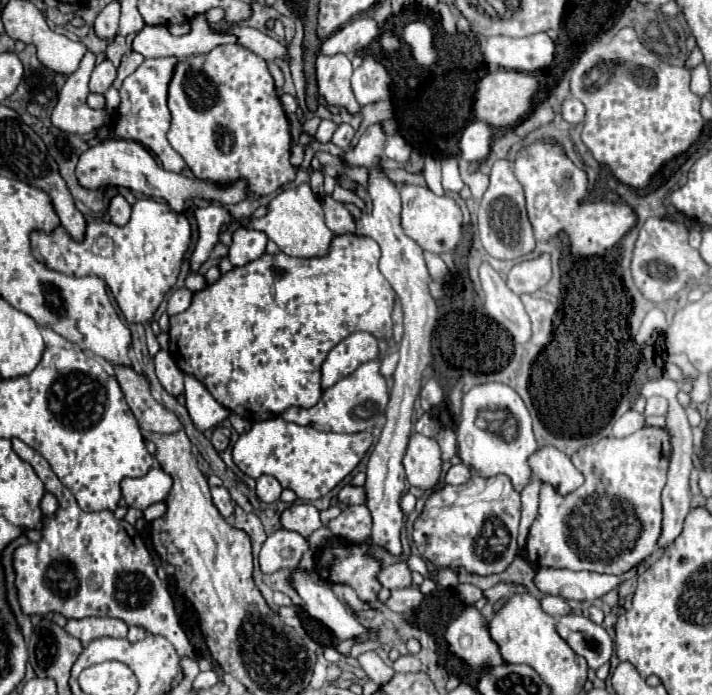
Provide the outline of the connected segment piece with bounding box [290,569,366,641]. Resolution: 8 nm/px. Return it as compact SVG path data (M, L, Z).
M296 569L296 571L292 571L290 581L294 583L298 595L304 599L308 615L314 617L316 621L324 623L336 635L338 641L354 639L366 631L354 619L354 615L344 607L344 603L334 595L334 591L330 587L312 583L310 573Z

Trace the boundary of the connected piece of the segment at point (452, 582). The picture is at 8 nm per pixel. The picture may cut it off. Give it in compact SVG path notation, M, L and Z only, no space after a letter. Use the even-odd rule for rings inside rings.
M440 569L440 573L436 575L436 581L440 587L456 587L458 585L458 575L450 569Z

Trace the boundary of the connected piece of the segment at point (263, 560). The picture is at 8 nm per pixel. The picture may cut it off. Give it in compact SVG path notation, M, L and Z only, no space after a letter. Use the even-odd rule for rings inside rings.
M280 529L264 541L260 559L258 559L260 569L262 569L262 573L274 573L278 569L290 571L300 563L302 555L308 549L310 549L310 545L302 535Z

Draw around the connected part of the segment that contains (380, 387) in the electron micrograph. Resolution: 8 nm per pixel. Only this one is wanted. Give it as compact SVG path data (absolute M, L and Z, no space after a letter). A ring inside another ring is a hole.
M370 361L360 365L352 375L344 377L336 385L324 391L322 399L310 407L290 407L284 411L284 419L296 425L310 425L318 431L340 431L340 433L358 433L382 425L386 421L386 405L388 405L388 387L384 377L380 375L380 361Z

